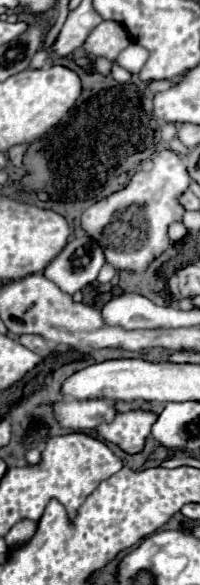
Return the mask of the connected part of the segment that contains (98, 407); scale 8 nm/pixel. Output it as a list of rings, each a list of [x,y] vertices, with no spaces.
[[[68,398],[54,404],[56,416],[62,426],[72,430],[92,430],[100,424],[108,424],[118,416],[116,400],[104,398],[90,398],[90,400],[76,400]]]

